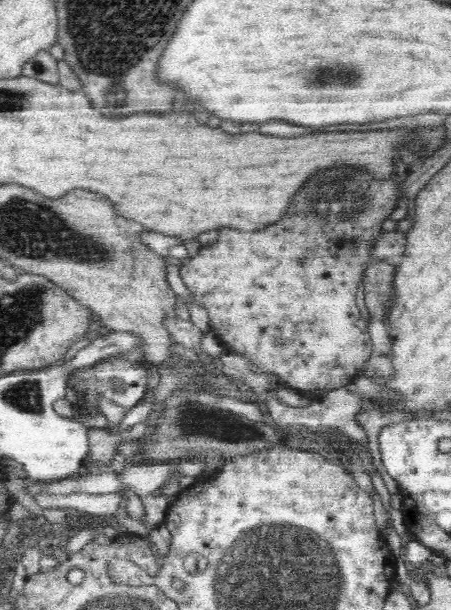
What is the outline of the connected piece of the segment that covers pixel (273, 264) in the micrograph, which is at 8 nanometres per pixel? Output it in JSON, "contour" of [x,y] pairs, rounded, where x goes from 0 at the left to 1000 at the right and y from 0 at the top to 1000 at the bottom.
{"contour":[[[774,267],[734,270],[734,274],[721,274],[721,280],[707,280],[703,287],[685,290],[676,303],[645,320],[645,339],[623,356],[623,362],[596,367],[570,379],[481,374],[483,393],[470,402],[446,403],[443,410],[421,421],[419,431],[401,434],[397,441],[397,451],[415,474],[428,482],[432,498],[459,508],[466,523],[463,543],[488,556],[501,572],[548,585],[568,608],[583,613],[596,610],[610,613],[623,633],[654,638],[678,648],[692,659],[707,657],[732,641],[769,631],[780,620],[803,610],[807,597],[820,590],[823,579],[829,579],[814,531],[800,520],[800,510],[792,502],[792,477],[800,477],[803,454],[809,451],[818,421],[825,418],[827,398],[834,398],[845,385],[863,382],[863,372],[854,372],[854,366],[863,366],[863,359],[869,361],[871,352],[880,352],[880,339],[898,326],[894,303],[902,290],[907,290],[907,274],[898,274],[898,280],[880,280],[880,274],[871,274],[871,280],[858,290],[831,290],[823,280],[814,280],[800,270],[774,270]]]}

